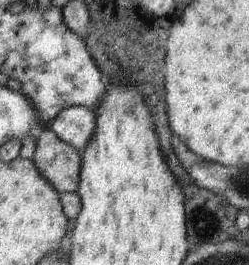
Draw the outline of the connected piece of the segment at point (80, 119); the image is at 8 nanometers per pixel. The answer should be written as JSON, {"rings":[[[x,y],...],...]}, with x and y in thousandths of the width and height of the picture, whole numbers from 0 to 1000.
{"rings":[[[345,400],[253,411],[193,472],[225,509],[329,570],[365,528],[386,460],[382,426]]]}

